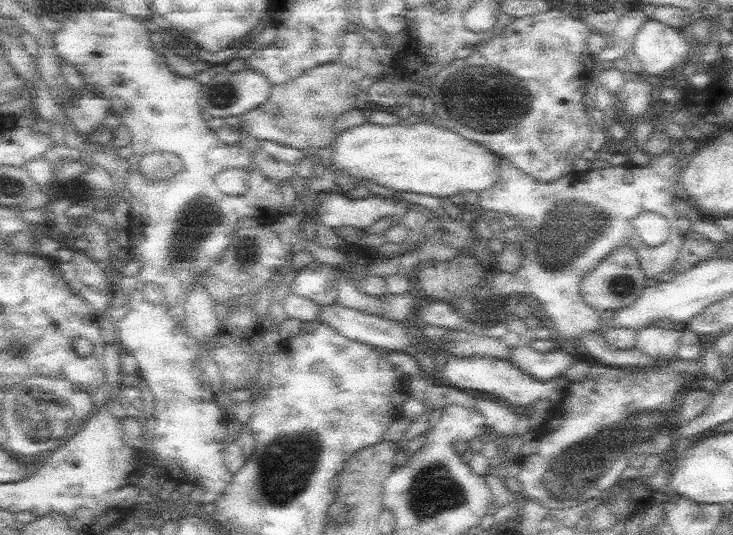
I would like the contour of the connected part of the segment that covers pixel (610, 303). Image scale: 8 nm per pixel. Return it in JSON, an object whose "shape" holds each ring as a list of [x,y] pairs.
{"shape":[[[623,247],[610,254],[582,279],[580,295],[594,311],[602,315],[606,311],[615,312],[629,306],[650,283],[652,281],[643,274],[635,251],[631,247]]]}

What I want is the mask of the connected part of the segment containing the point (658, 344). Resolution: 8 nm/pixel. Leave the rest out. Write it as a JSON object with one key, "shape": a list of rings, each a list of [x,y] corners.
{"shape":[[[660,326],[644,327],[638,330],[635,347],[659,362],[674,361],[680,333],[682,326],[675,329],[665,329]]]}

